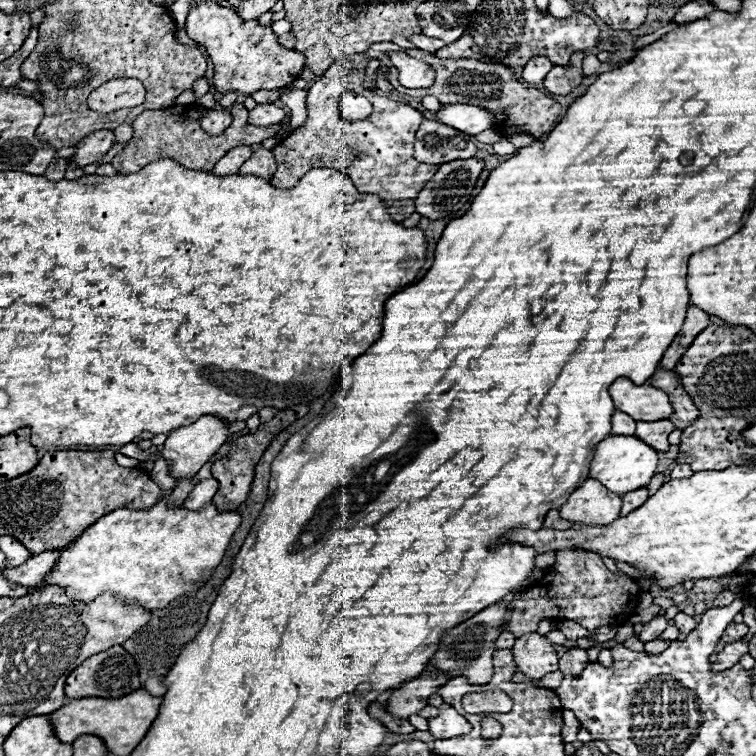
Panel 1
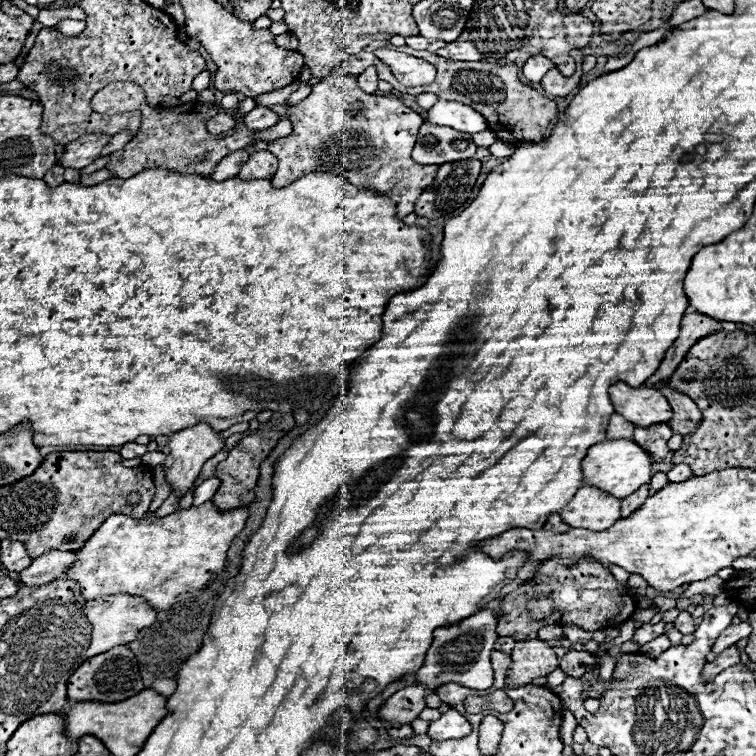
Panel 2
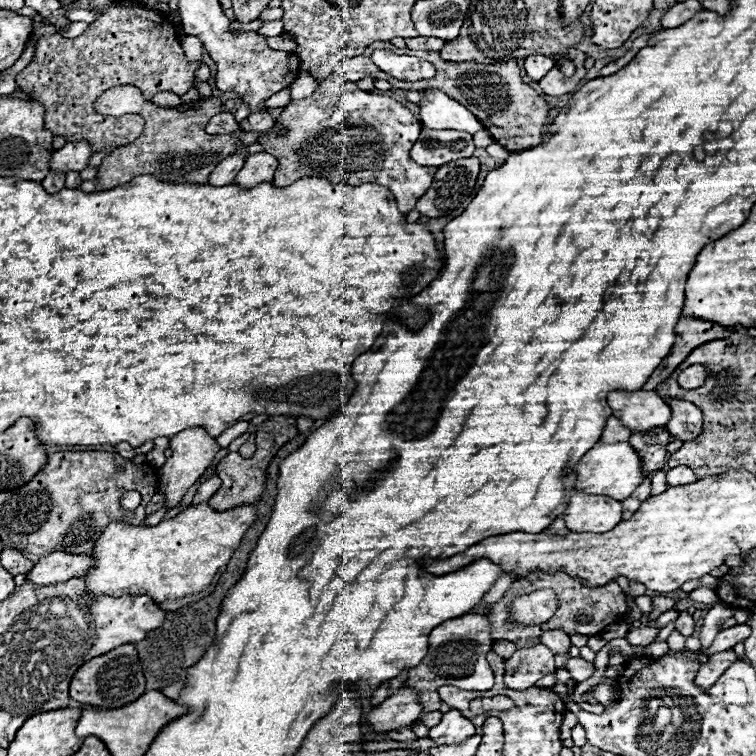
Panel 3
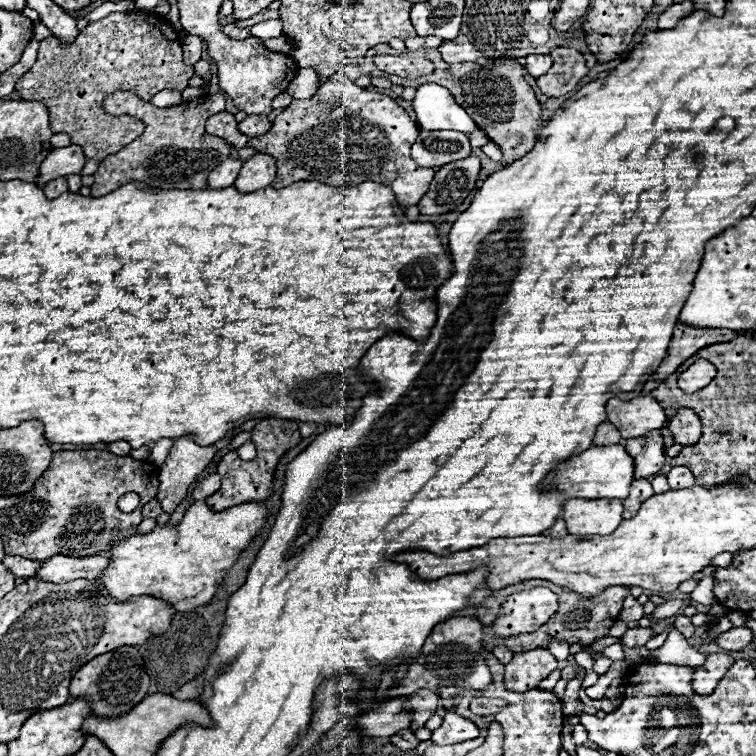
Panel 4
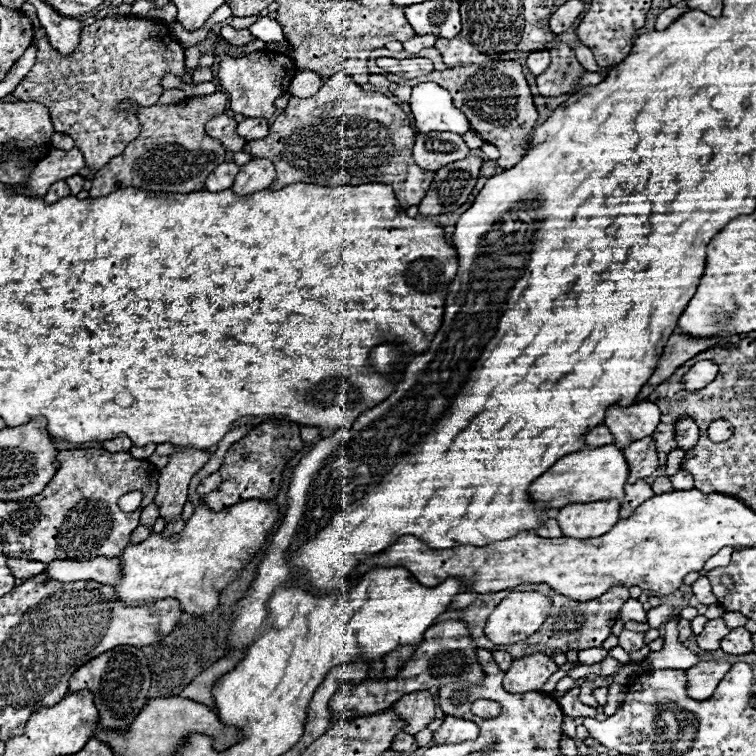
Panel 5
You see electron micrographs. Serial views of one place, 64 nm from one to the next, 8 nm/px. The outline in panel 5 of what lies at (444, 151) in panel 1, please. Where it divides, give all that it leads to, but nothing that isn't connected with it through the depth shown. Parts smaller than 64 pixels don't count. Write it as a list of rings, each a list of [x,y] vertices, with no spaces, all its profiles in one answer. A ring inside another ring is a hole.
[[[426,132],[416,136],[414,160],[424,170],[440,170],[442,166],[468,156],[468,146],[454,132]]]

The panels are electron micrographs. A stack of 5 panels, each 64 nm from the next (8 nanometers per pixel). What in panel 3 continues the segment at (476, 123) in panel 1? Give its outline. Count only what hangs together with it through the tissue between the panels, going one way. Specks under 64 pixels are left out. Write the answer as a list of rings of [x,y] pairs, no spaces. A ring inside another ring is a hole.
[[[424,90],[420,92],[422,100],[420,106],[420,122],[424,128],[432,130],[464,130],[468,134],[474,134],[482,130],[480,122],[464,110],[464,106],[456,100],[452,100],[448,94],[440,90]]]

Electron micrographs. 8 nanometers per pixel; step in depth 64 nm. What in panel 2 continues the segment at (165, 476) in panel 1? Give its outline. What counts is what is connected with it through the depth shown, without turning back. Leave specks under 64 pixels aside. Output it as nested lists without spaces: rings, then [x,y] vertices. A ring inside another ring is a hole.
[[[156,466],[154,468],[154,484],[156,484],[156,494],[152,498],[152,504],[150,504],[150,512],[154,512],[168,496],[170,496],[170,486],[164,478],[164,468],[162,466]]]

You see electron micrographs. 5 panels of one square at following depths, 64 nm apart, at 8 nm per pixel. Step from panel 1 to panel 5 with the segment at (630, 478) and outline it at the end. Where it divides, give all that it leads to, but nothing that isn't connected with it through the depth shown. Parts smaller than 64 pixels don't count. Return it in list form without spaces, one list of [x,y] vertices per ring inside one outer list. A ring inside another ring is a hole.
[[[612,444],[602,448],[590,448],[580,450],[574,454],[568,454],[552,466],[546,474],[538,476],[532,486],[528,488],[530,500],[536,506],[546,506],[546,510],[560,510],[574,502],[596,502],[596,500],[610,500],[610,498],[624,498],[624,484],[628,478],[628,466],[620,450],[616,450]]]

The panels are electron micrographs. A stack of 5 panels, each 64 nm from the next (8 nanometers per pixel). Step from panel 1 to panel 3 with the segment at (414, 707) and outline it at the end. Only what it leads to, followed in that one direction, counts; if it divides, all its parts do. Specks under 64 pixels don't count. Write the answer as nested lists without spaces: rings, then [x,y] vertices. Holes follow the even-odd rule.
[[[402,688],[394,696],[386,698],[382,706],[376,706],[370,714],[366,714],[366,724],[376,734],[388,734],[392,730],[410,726],[420,712],[422,706],[418,704],[416,690]]]

